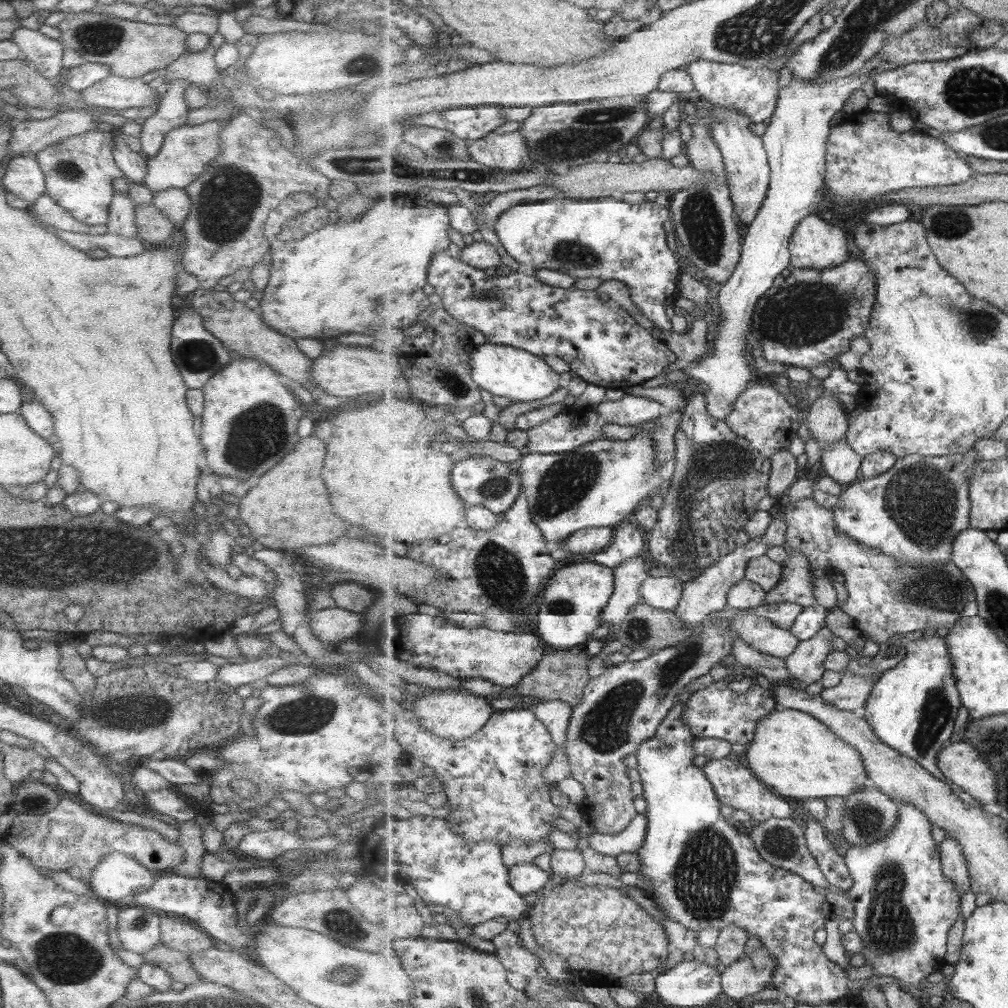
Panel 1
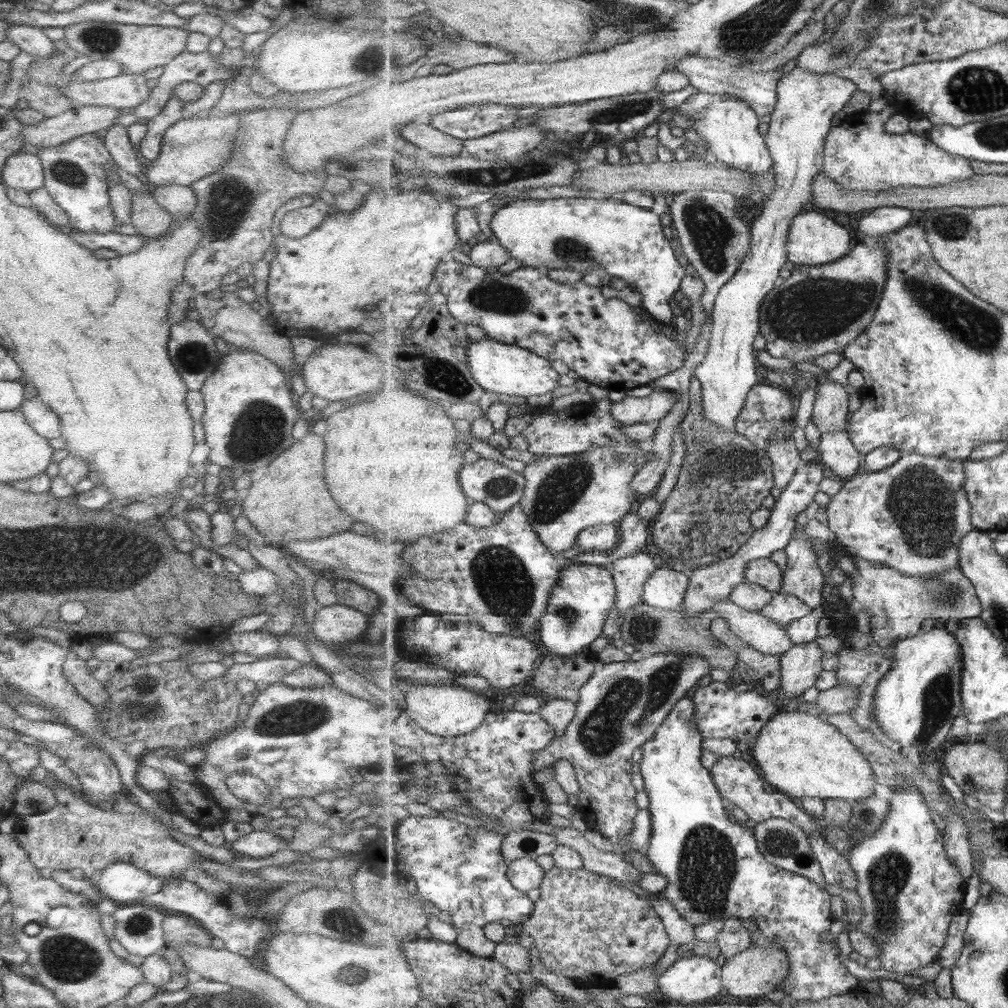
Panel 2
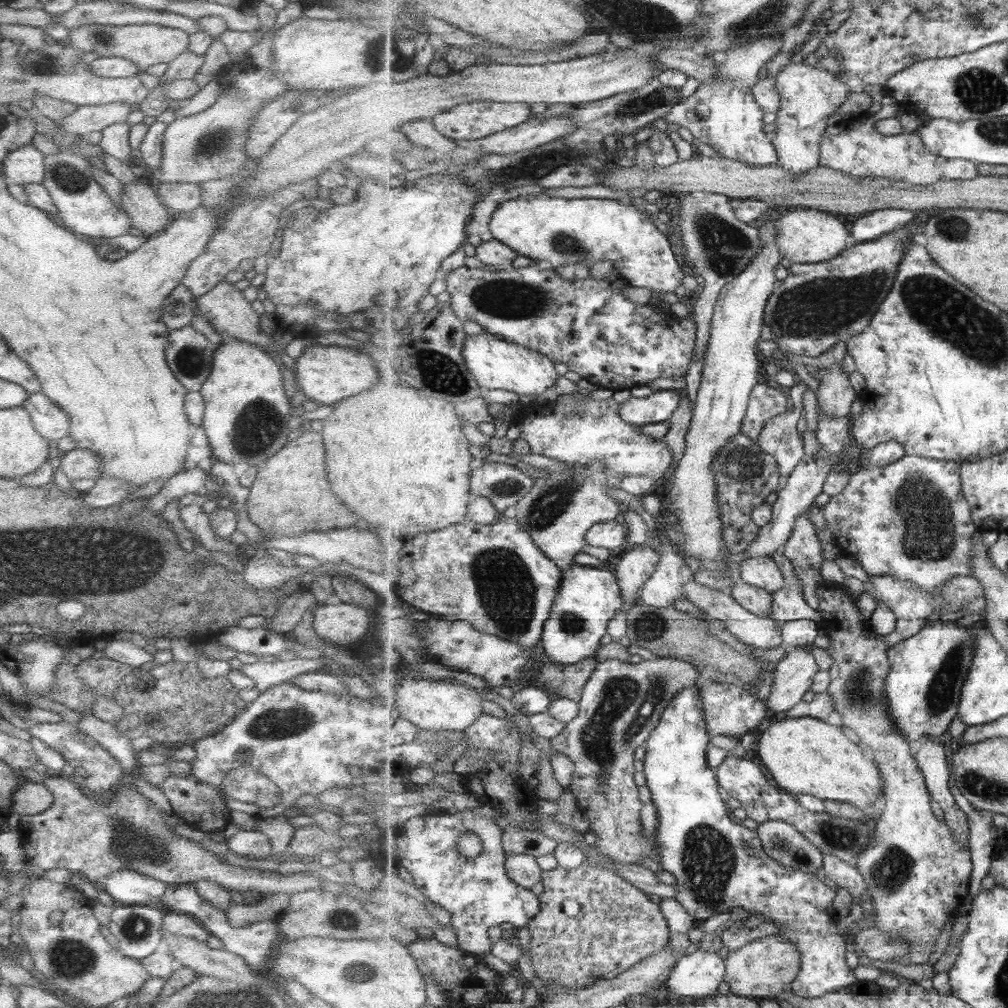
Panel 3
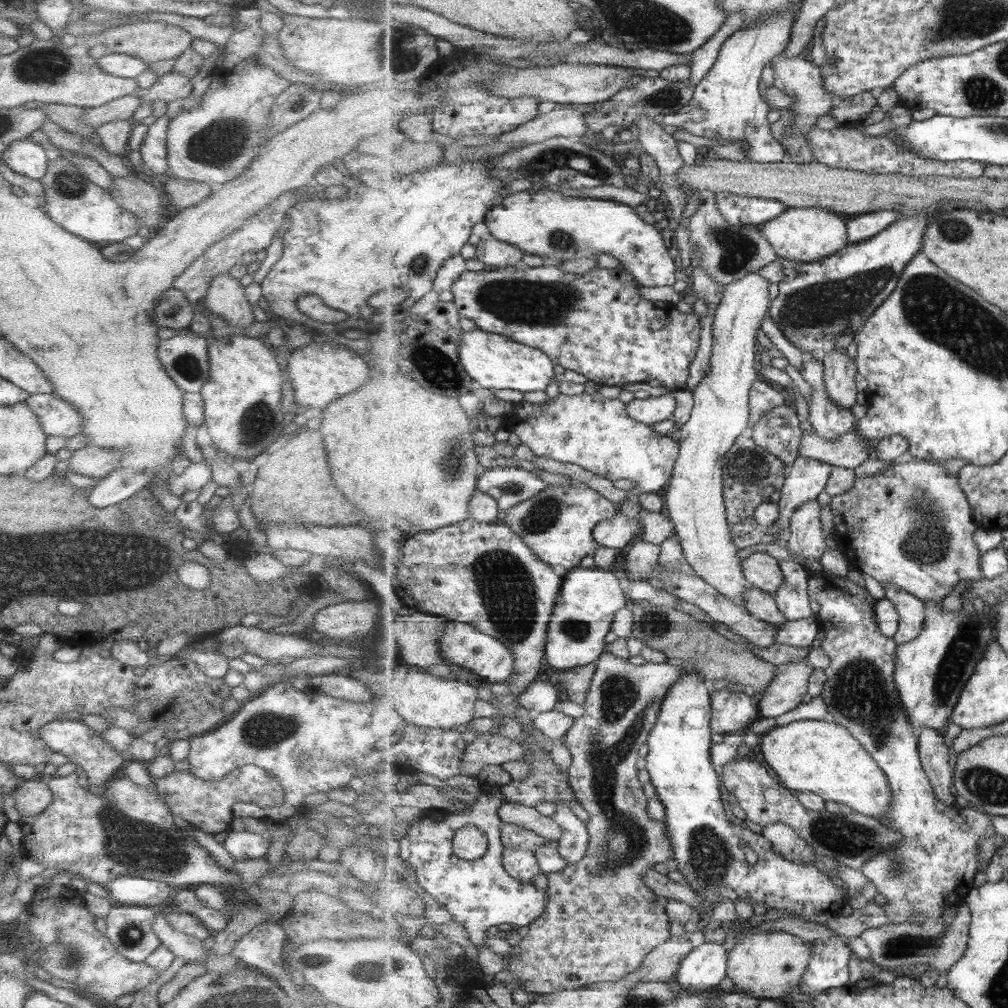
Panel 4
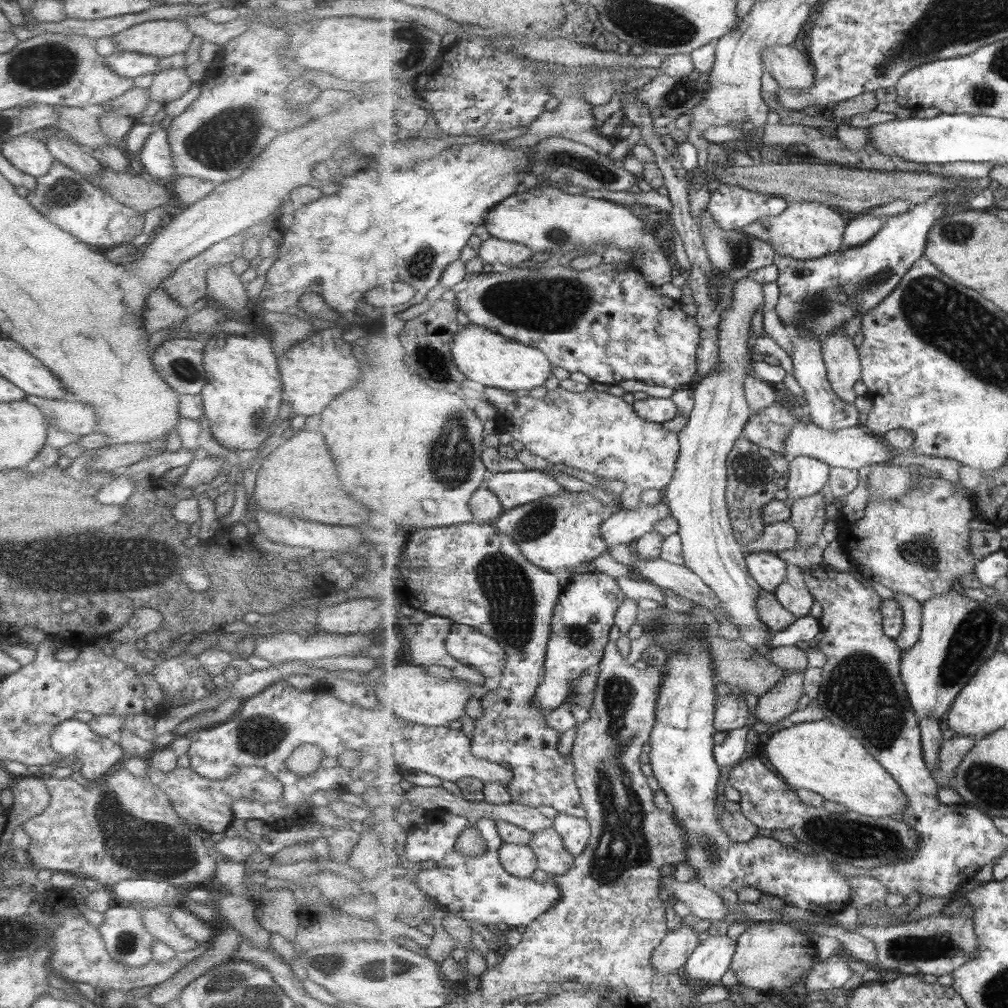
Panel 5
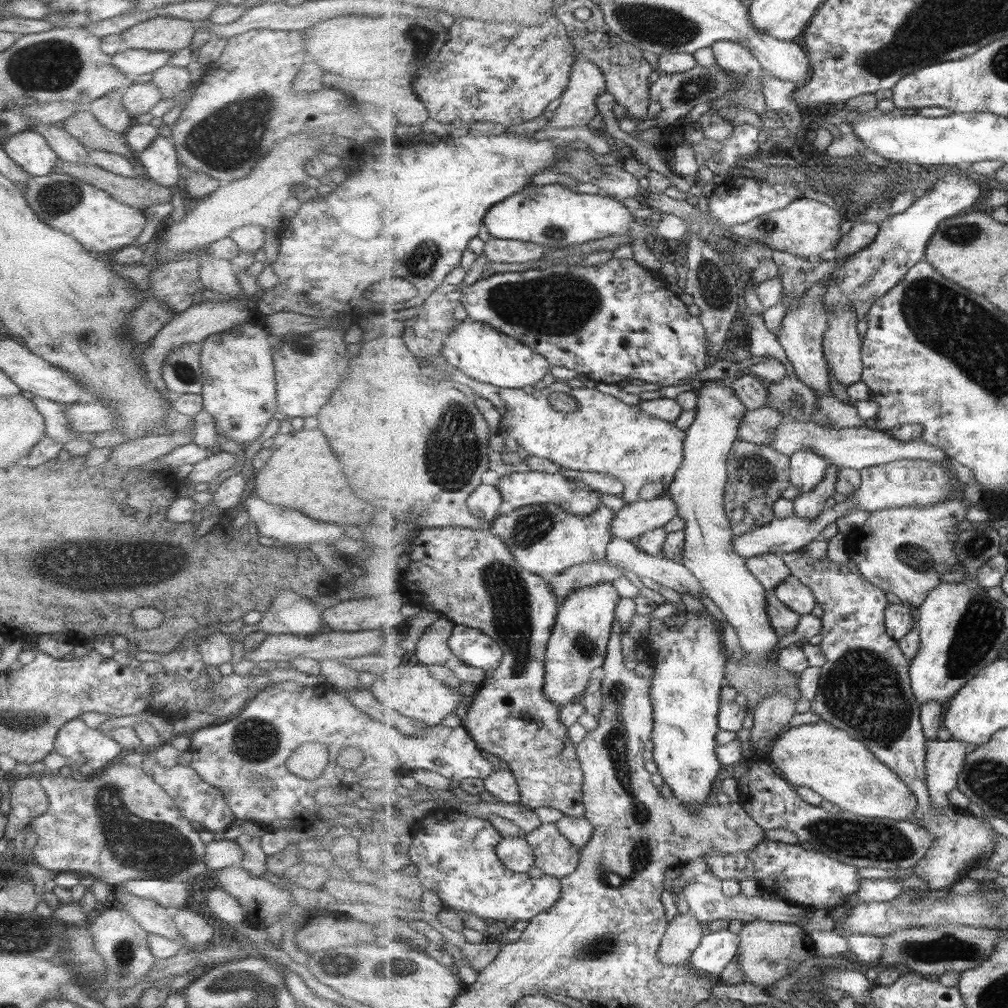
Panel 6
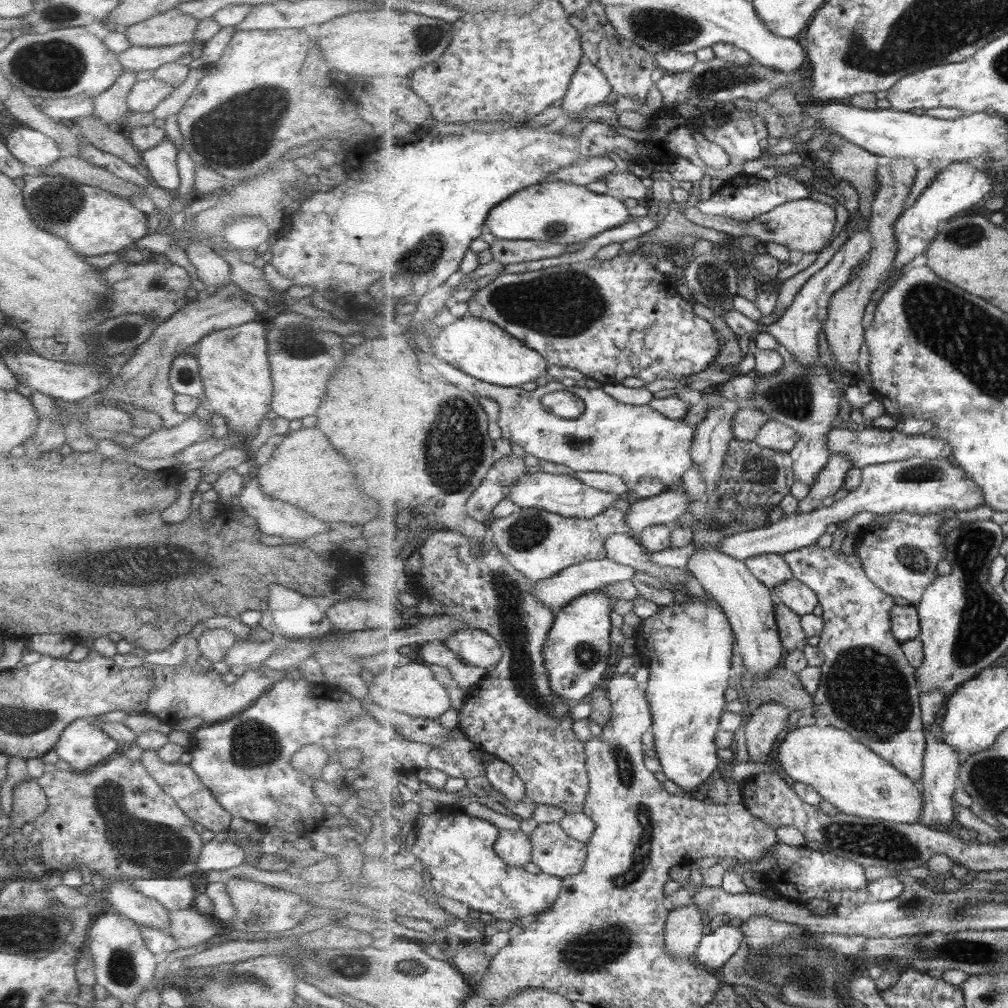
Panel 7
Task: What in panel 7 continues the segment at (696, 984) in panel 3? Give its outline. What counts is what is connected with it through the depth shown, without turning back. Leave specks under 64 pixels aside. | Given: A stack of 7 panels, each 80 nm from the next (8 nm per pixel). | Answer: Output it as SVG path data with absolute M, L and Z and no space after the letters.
M721 925L704 936L694 960L707 970L719 973L719 970L737 954L743 941L745 934L740 927Z

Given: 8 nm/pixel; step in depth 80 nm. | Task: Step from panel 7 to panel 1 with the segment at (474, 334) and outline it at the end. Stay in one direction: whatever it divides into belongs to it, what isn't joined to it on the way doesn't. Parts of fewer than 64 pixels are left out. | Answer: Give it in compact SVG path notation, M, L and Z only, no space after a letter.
M485 342L482 345L475 345L470 353L472 377L475 382L492 395L505 396L513 403L543 400L565 386L559 373L555 372L543 357L527 352L523 348Z

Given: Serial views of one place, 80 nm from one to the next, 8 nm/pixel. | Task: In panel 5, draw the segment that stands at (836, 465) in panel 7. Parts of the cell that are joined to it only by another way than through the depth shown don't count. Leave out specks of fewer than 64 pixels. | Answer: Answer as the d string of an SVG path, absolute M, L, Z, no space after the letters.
M824 492L817 495L801 498L792 503L791 522L797 526L800 540L797 548L809 548L809 546L824 545L822 541L823 526L827 524L827 502Z

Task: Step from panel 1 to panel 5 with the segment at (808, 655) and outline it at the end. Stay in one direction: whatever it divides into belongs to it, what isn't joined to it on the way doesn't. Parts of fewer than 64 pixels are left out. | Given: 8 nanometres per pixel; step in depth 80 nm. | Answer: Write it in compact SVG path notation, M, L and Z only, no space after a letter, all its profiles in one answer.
M787 669L788 675L767 694L760 696L756 704L756 716L767 729L763 734L776 731L776 724L791 716L799 708L799 700L805 696L805 670Z

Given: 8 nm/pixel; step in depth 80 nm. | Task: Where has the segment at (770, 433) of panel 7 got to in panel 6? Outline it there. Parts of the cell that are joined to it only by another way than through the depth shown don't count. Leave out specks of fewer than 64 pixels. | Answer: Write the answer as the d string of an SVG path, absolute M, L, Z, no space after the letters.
M782 422L774 434L774 439L769 446L778 452L785 453L786 456L792 457L792 454L801 451L811 451L827 459L830 465L837 467L851 468L857 471L864 469L890 464L897 460L925 460L940 462L948 460L945 451L941 448L933 447L924 440L914 440L913 442L901 442L897 440L891 431L882 431L863 427L835 428L826 427L825 424L815 424L806 422Z

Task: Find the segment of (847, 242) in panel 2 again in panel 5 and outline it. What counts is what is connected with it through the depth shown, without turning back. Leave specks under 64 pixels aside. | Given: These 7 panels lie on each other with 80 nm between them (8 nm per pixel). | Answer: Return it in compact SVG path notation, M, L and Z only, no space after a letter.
M798 202L791 204L779 216L764 216L763 219L748 227L743 232L766 240L775 247L776 253L796 260L814 260L837 253L844 248L844 234L848 224L841 216L841 211L820 202Z

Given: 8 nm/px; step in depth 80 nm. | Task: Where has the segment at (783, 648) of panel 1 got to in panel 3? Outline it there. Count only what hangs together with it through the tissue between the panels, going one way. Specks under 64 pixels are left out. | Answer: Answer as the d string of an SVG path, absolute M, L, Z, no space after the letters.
M694 578L683 585L683 597L691 600L695 606L703 609L710 619L719 619L726 622L727 628L736 637L743 641L748 646L760 648L761 650L771 650L784 644L783 635L781 632L782 623L771 617L762 617L750 610L745 609L739 602L733 599L729 592L723 593L713 590L701 582L697 582Z

